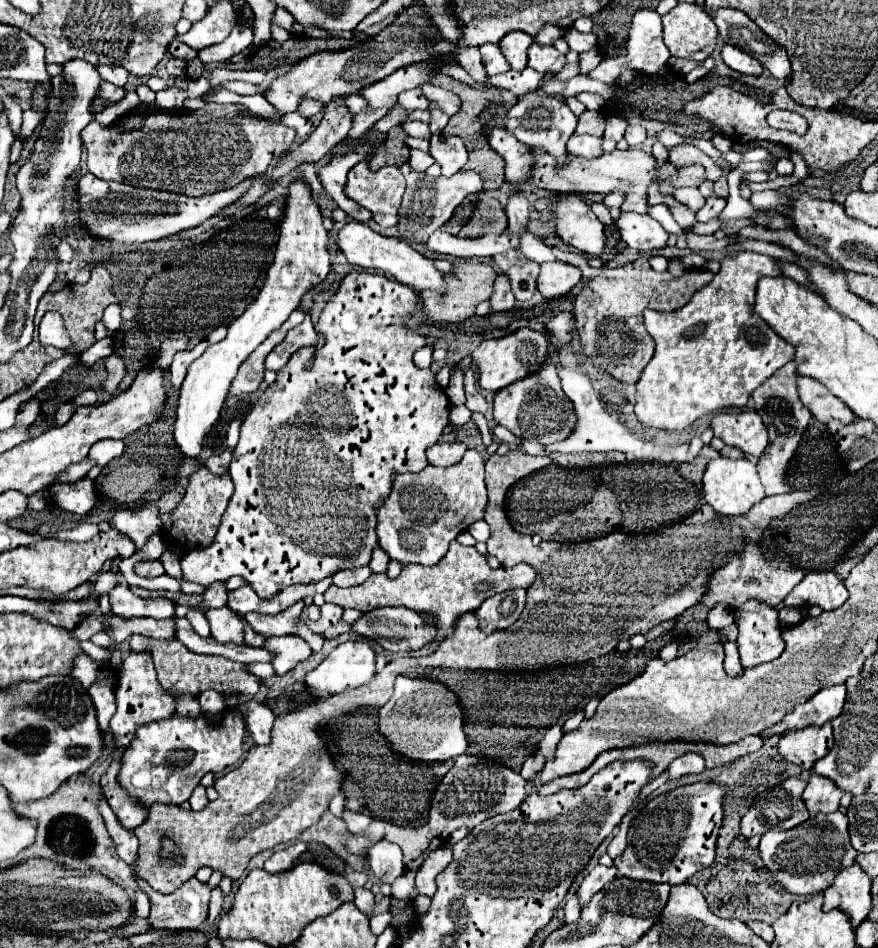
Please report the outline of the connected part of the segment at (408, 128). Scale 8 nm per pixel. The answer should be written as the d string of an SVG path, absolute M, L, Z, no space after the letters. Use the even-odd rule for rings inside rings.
M408 121L408 123L404 123L402 127L404 127L404 131L406 131L410 137L420 137L420 139L430 139L430 137L432 137L428 123L422 123L422 121Z

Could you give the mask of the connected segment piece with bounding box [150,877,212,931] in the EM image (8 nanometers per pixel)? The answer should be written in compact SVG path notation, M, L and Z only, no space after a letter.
M192 877L192 897L164 897L164 907L152 907L150 923L156 929L198 929L208 919L210 885Z

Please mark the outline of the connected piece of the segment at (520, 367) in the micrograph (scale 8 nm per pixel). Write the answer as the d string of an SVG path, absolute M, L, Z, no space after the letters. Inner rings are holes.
M522 327L506 337L500 337L500 339L482 341L480 347L476 351L472 351L472 359L476 361L476 367L478 367L480 387L496 393L498 389L510 385L512 381L518 381L520 377L534 373L540 367L540 363L544 361L546 351L548 351L546 337L530 327Z

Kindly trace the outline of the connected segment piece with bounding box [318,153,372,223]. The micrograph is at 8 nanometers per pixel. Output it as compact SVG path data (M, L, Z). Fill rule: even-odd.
M344 153L344 157L332 157L330 163L320 169L320 175L318 175L326 193L338 203L338 207L344 209L352 219L362 221L362 223L368 221L372 217L372 213L368 213L368 209L362 209L356 201L352 201L344 193L344 185L346 185L348 171L364 159L366 159L364 153Z

